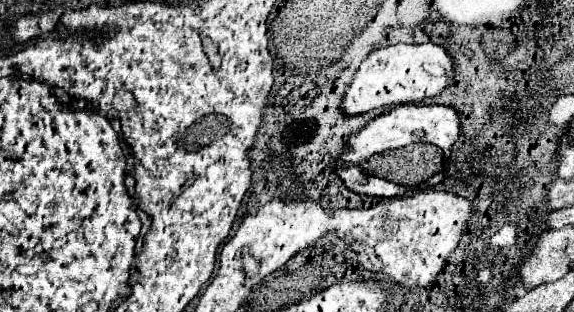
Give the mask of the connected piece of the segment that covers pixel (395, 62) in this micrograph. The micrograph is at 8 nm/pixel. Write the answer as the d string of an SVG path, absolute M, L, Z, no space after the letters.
M421 43L421 45L389 45L373 51L357 69L355 79L345 91L341 109L347 115L367 113L371 109L397 107L405 103L415 103L441 95L443 89L453 83L455 59L439 43Z

